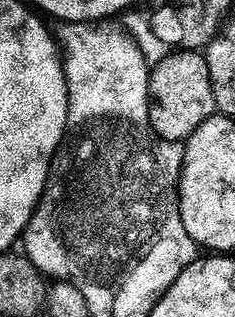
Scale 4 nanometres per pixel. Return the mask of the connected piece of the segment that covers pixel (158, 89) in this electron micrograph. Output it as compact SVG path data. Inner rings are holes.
M196 50L166 52L150 71L150 123L161 138L182 142L214 113L214 93L205 53Z

